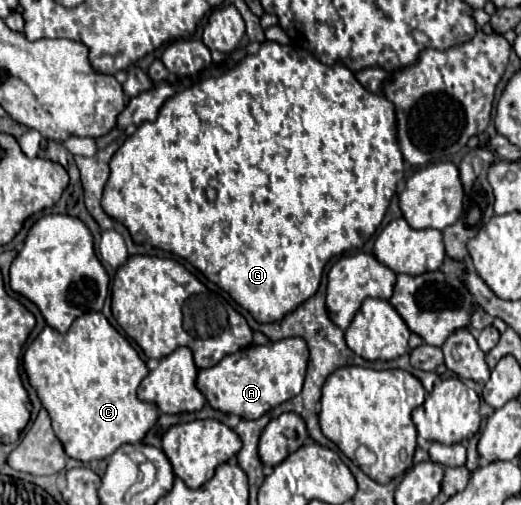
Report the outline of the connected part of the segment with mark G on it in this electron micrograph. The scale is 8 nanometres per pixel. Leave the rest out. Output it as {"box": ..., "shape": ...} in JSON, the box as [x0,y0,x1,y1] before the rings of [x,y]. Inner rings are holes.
{"box":[103,41,403,323],"shape":[[[275,41],[261,43],[255,55],[247,55],[235,69],[193,83],[191,87],[179,89],[159,111],[159,117],[151,123],[141,123],[139,129],[119,147],[113,155],[111,175],[103,193],[103,209],[109,217],[127,225],[135,243],[149,243],[157,249],[175,253],[183,257],[193,267],[197,267],[209,281],[225,289],[241,307],[245,307],[255,321],[273,323],[297,309],[313,293],[317,293],[321,283],[321,273],[329,259],[351,249],[361,249],[365,241],[381,225],[389,201],[397,189],[397,183],[403,179],[403,155],[397,143],[397,115],[395,105],[385,95],[375,95],[367,91],[341,61],[337,65],[323,65],[309,51],[279,45]],[[207,189],[215,189],[215,201],[207,199]]]}

